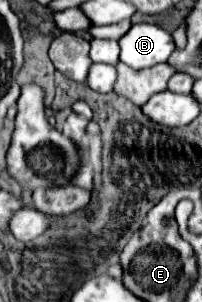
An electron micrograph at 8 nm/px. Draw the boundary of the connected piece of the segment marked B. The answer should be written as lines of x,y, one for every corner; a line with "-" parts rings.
134,24
120,40
120,62
134,70
166,62
174,50
172,36
156,24

